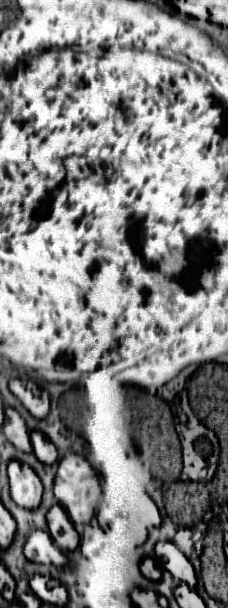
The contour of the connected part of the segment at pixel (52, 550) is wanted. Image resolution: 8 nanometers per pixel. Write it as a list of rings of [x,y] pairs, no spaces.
[[[31,529],[25,541],[25,557],[37,563],[51,563],[51,565],[67,565],[67,557],[55,547],[55,541],[43,529]]]

